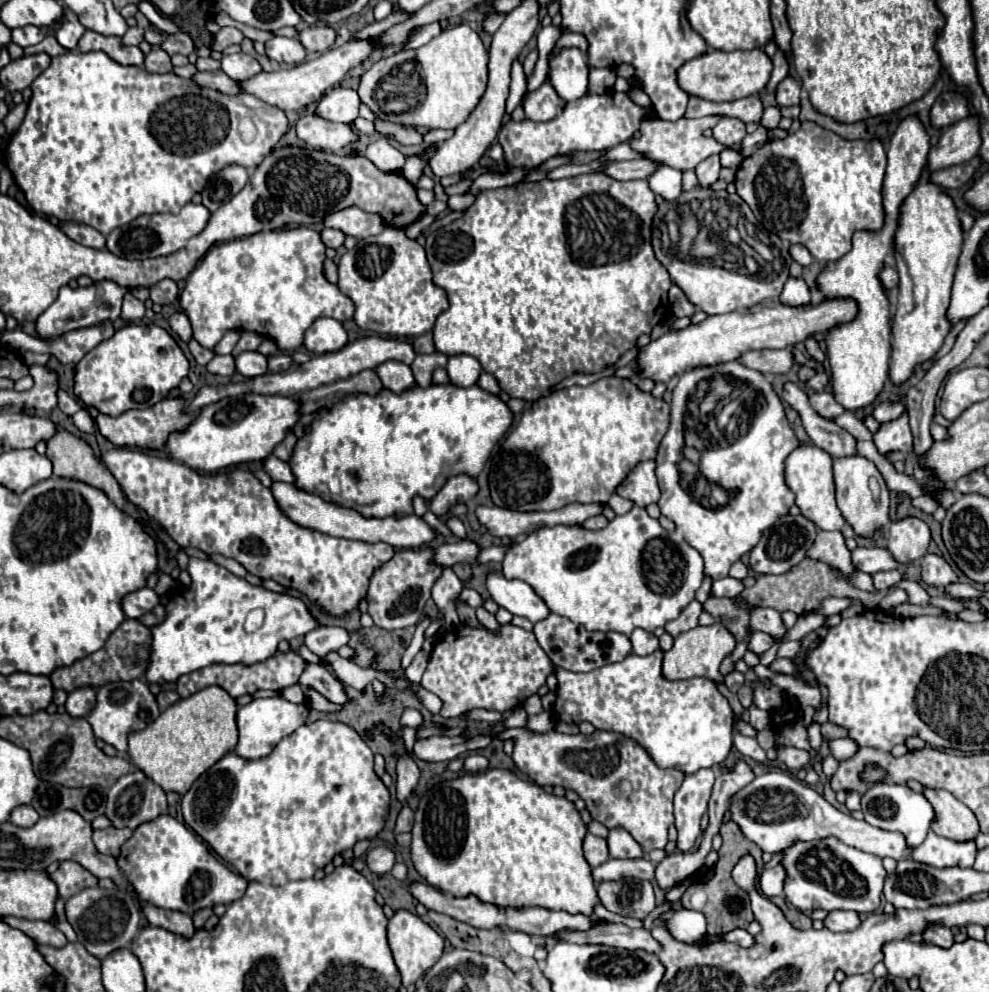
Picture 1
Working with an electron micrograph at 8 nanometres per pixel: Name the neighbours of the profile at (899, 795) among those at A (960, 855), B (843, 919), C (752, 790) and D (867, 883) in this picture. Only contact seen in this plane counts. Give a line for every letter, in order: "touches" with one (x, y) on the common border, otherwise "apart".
A: touches (925, 838)
B: apart
C: touches (890, 830)
D: apart

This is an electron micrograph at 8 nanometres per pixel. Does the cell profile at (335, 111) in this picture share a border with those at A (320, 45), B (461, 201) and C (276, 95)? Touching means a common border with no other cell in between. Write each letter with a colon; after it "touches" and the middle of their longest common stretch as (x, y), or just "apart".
A: apart
B: apart
C: touches (327, 91)

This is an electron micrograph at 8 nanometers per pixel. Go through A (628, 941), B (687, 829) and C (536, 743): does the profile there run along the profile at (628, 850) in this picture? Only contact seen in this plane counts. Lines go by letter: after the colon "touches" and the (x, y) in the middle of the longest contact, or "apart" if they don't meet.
A: apart
B: apart
C: touches (631, 836)

